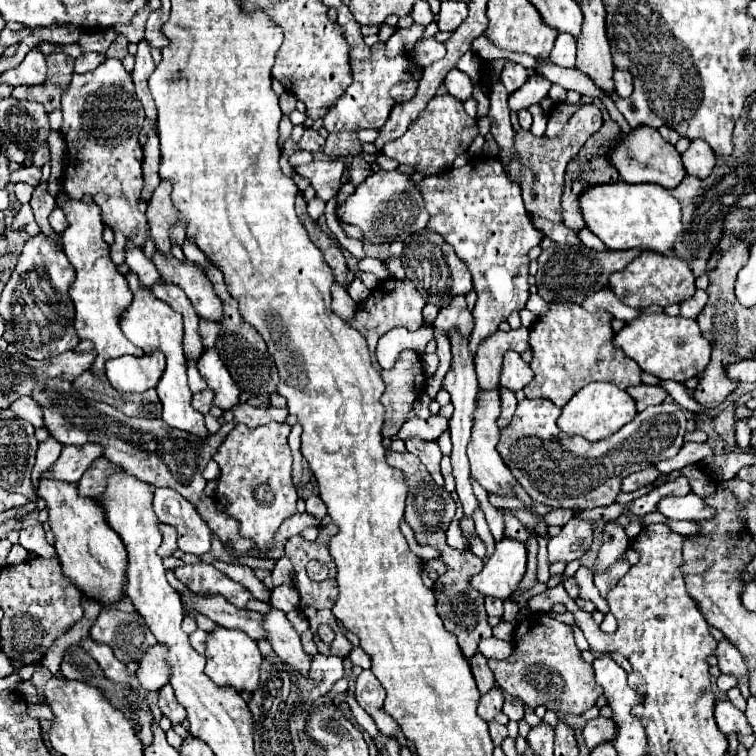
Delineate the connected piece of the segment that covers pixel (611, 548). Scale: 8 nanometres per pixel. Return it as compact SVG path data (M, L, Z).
M616 521L606 523L606 527L604 527L604 541L602 541L602 547L598 551L598 557L596 557L594 565L592 565L592 573L594 575L600 575L610 565L614 565L616 561L620 561L622 555L628 549L628 545L630 545L630 539L626 537L624 527L618 525Z

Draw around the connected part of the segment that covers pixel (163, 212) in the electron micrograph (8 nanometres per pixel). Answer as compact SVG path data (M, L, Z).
M162 181L156 187L156 191L148 203L148 209L146 209L146 219L148 219L150 235L152 235L156 249L160 253L172 257L168 229L176 223L176 209L172 207L172 201L170 201L170 183Z

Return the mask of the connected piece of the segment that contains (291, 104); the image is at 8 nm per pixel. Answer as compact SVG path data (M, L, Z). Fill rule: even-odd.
M286 91L282 97L280 97L280 107L282 107L282 113L284 115L290 115L294 109L296 109L296 95Z

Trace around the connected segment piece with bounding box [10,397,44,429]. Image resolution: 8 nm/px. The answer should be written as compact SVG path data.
M22 397L22 399L18 399L14 405L10 405L10 409L14 411L16 417L26 419L26 421L32 423L36 429L38 429L38 427L44 427L44 417L42 417L40 405L38 405L32 397Z

